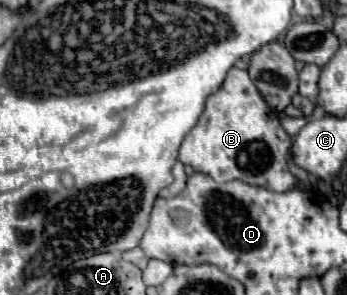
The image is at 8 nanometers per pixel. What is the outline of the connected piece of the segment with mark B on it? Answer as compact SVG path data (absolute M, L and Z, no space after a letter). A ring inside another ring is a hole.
M231 69L225 83L205 101L197 125L185 135L179 161L211 175L217 183L239 179L271 191L289 191L297 183L287 167L289 147L291 137L283 131L277 113L259 95L247 71Z

